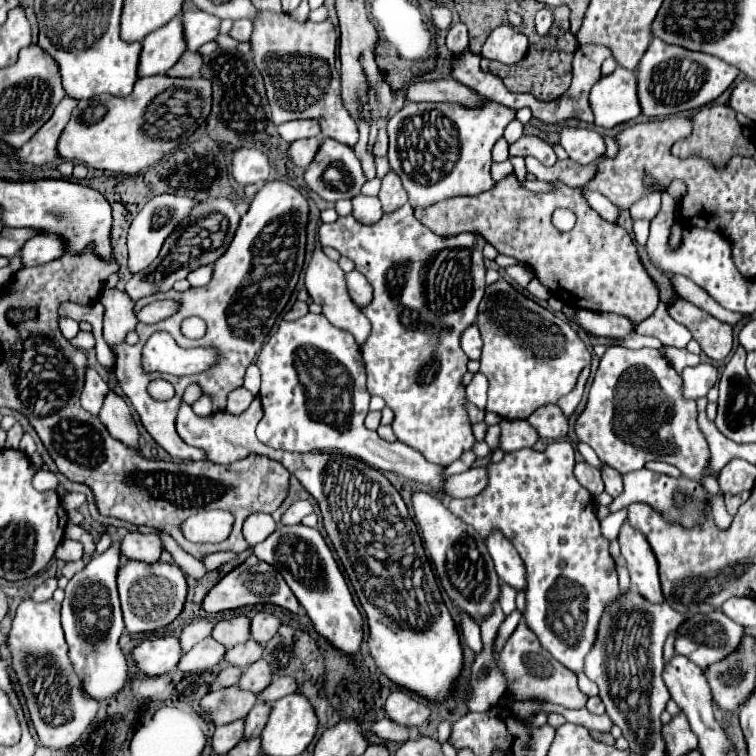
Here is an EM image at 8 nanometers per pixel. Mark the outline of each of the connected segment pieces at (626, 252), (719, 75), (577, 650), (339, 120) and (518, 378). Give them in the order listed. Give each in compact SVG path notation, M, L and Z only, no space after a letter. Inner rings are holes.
M509 175L481 195L453 197L439 201L439 205L415 209L415 217L441 237L457 233L481 235L499 253L511 255L527 265L541 285L565 305L625 315L633 325L639 325L657 309L659 287L645 271L633 239L619 225L611 225L605 219L598 222L598 214L581 195L583 189L573 189L563 183L555 185L557 189L549 195L533 193L515 175ZM559 207L567 207L577 215L575 227L567 233L557 231L551 223L551 213Z
M653 37L635 73L637 97L641 99L641 113L645 117L665 117L697 109L715 101L733 83L733 79L739 75L739 69L713 55L695 53L679 45L669 45L659 37Z
M569 441L549 443L545 451L519 449L507 453L505 459L487 465L489 483L479 495L471 499L453 499L449 509L461 517L461 521L473 525L481 539L487 539L487 535L497 529L513 543L529 575L525 623L557 661L577 673L583 671L583 659L593 647L603 609L615 601L619 583L615 561L609 555L609 541L599 531L595 501L573 475L575 463L575 449Z
M259 11L253 19L253 33L249 43L253 63L265 79L267 99L275 125L295 119L315 119L319 121L321 133L325 137L337 139L339 143L345 143L349 147L357 143L357 123L341 101L341 77L335 69L337 33L331 21L305 21L299 25L299 21L295 21L287 13Z
M499 279L487 285L485 297L479 305L477 325L483 337L483 353L481 353L481 373L489 379L489 401L487 411L497 413L503 419L527 419L535 409L557 403L563 395L567 395L581 373L583 367L591 363L591 355L575 329L563 317L551 313L541 307L533 299L519 293L509 281Z

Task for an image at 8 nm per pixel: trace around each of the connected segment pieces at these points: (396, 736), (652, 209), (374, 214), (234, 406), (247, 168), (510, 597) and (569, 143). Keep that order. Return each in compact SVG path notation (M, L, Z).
M381 719L381 721L377 721L377 723L371 725L371 733L375 733L383 741L397 741L399 743L399 741L409 739L411 729L401 727L397 723L393 723L391 719Z
M649 193L631 205L631 217L651 221L657 215L659 205L661 205L661 193Z
M357 195L353 197L353 217L363 225L373 225L383 215L379 197L365 197Z
M239 387L239 389L231 391L227 397L227 413L241 415L251 405L251 401L253 401L253 395L245 387Z
M241 147L233 151L231 159L231 177L239 185L249 185L249 183L265 183L269 179L269 159L265 153L257 149L247 149Z
M501 585L501 597L499 597L499 605L503 609L505 615L511 615L515 611L515 591L509 585Z
M561 127L561 147L565 147L571 159L579 159L581 163L594 161L606 151L603 137L585 127Z

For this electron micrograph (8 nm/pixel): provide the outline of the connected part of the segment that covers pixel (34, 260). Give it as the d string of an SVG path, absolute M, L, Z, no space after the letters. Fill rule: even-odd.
M35 235L31 237L19 251L23 267L33 267L41 265L47 261L53 261L55 257L61 257L65 253L65 243L61 241L59 235Z

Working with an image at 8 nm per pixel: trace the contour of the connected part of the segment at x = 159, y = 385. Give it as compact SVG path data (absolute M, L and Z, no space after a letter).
M157 379L157 381L153 381L153 385L155 385L155 389L151 391L151 395L153 395L153 397L157 397L159 401L163 401L163 399L167 399L167 397L173 397L173 395L175 395L175 389L173 389L173 385L171 385L169 381Z

